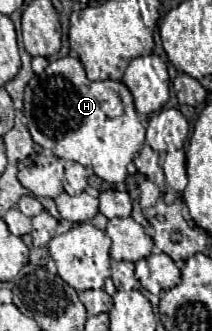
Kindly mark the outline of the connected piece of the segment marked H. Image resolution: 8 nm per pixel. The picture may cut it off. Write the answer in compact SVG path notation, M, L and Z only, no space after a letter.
M61 57L61 61L51 61L41 75L25 87L25 107L23 115L27 117L27 127L35 143L43 149L53 151L55 157L81 163L83 167L93 169L93 173L107 183L121 183L127 177L127 165L141 151L145 143L146 128L141 125L137 111L133 107L133 97L121 81L89 81L85 69L77 57Z

